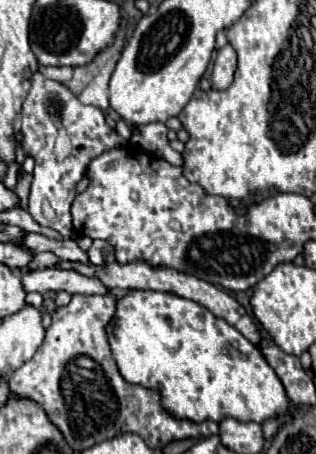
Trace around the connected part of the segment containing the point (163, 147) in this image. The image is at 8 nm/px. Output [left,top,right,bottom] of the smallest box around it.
[131,123,183,167]

